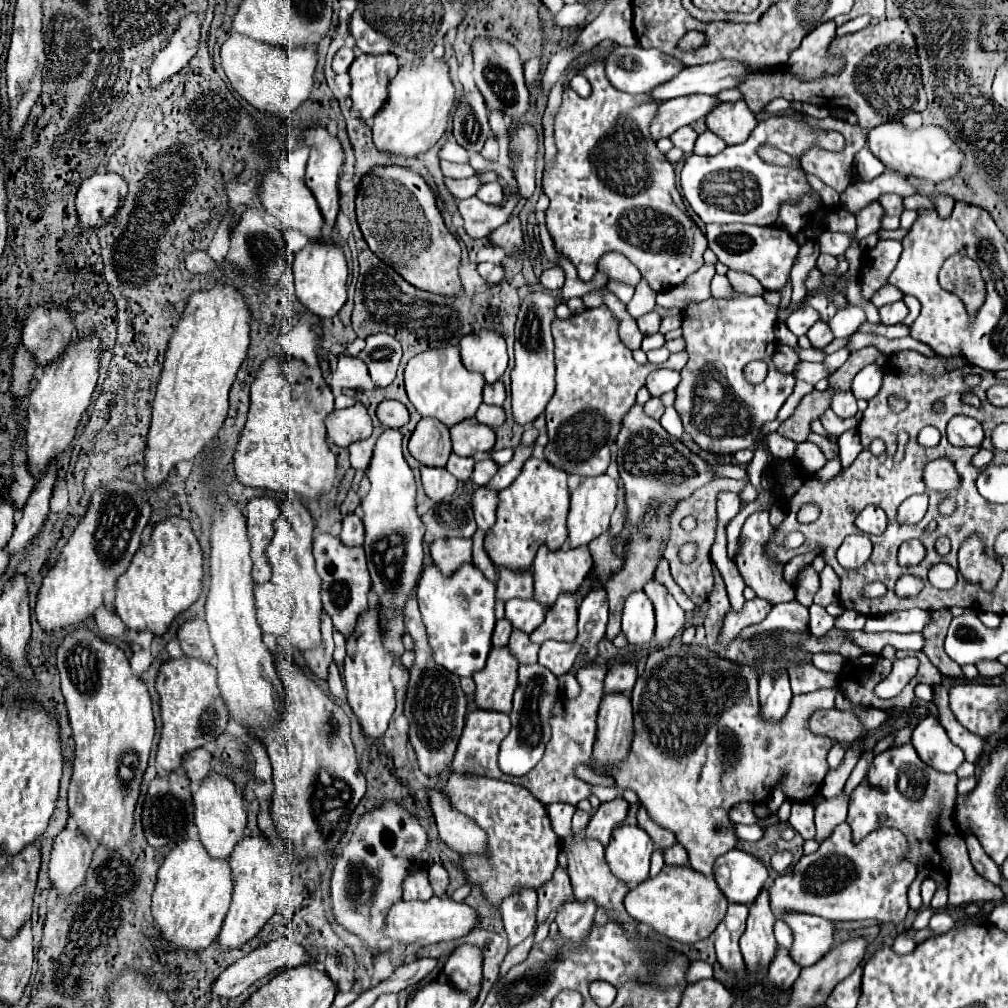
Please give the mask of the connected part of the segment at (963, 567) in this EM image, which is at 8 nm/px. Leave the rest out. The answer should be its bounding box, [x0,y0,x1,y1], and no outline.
[959,537,1003,591]

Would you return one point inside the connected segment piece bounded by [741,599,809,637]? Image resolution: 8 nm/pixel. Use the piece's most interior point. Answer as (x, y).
(792, 615)

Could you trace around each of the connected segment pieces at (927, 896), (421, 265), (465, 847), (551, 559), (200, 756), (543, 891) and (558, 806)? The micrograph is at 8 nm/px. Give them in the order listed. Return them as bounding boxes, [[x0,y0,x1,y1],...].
[[921,877,937,909],[357,165,461,295],[427,785,487,857],[533,547,593,607],[181,749,211,787],[537,865,573,923],[547,803,575,839]]

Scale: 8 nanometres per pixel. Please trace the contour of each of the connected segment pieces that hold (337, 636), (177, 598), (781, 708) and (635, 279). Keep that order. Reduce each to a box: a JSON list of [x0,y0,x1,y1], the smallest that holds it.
[[333,631,345,669],[115,517,203,635],[759,671,791,721],[597,251,641,287]]

